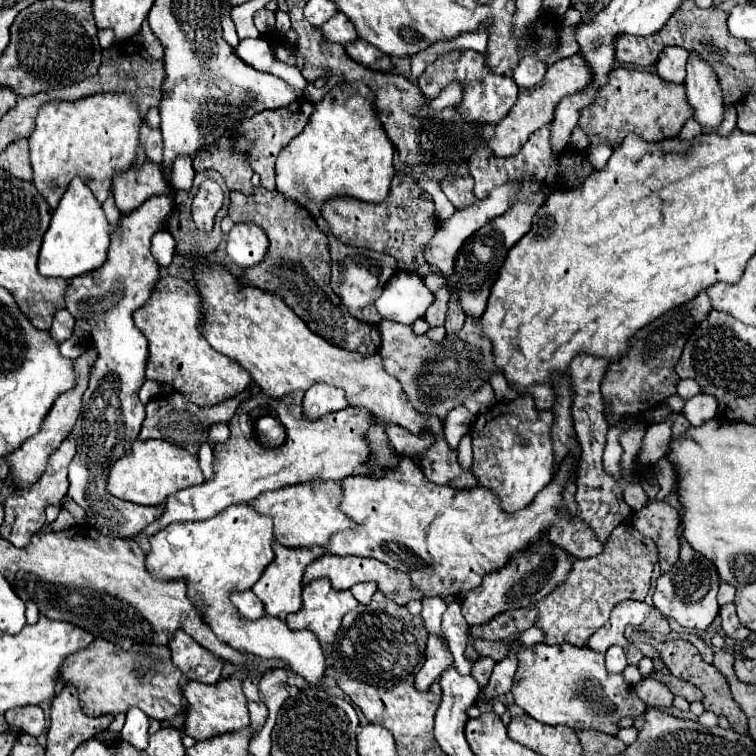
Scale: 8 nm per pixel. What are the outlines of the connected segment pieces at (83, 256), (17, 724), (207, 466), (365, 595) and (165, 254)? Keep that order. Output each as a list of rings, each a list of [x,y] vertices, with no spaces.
[[[76,177],[68,185],[66,193],[60,199],[58,209],[52,215],[50,227],[40,247],[38,271],[44,277],[60,277],[60,279],[72,279],[82,273],[90,273],[92,269],[98,269],[106,261],[108,239],[110,239],[110,223],[104,217],[100,203],[90,193],[88,185],[80,177]]]
[[[30,705],[19,707],[4,713],[8,725],[14,731],[24,731],[30,733],[34,737],[38,737],[44,731],[46,719],[44,719],[44,711],[38,705]]]
[[[208,445],[202,447],[202,451],[198,455],[198,461],[200,461],[200,469],[202,469],[206,481],[212,479],[214,477],[214,469],[212,469],[212,449]]]
[[[358,583],[358,585],[354,585],[350,591],[352,591],[352,595],[354,595],[354,599],[356,599],[358,603],[366,605],[366,603],[372,599],[372,595],[374,595],[376,585],[374,585],[374,583]]]
[[[158,231],[152,239],[152,253],[158,259],[160,265],[170,265],[172,263],[172,255],[174,255],[174,237],[168,231]]]

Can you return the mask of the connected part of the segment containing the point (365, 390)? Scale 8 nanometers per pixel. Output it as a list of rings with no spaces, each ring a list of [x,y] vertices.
[[[194,265],[194,281],[198,295],[202,297],[204,315],[200,333],[206,341],[222,355],[234,359],[242,369],[246,369],[252,381],[270,397],[278,399],[292,391],[306,391],[314,383],[330,383],[334,387],[342,387],[346,391],[346,399],[350,405],[368,407],[376,417],[374,427],[370,429],[370,447],[372,461],[366,465],[368,473],[380,475],[384,467],[396,469],[398,455],[388,449],[386,441],[386,425],[394,423],[412,433],[420,433],[430,429],[436,435],[436,443],[426,451],[426,455],[418,461],[424,475],[438,483],[450,485],[456,489],[472,489],[476,487],[472,471],[464,471],[456,457],[458,453],[448,447],[444,439],[444,429],[438,417],[422,417],[410,401],[406,401],[406,393],[398,385],[398,379],[390,377],[382,367],[382,357],[370,355],[362,357],[360,353],[350,353],[346,349],[338,349],[312,333],[306,323],[288,309],[288,305],[268,291],[260,291],[256,287],[238,285],[240,281],[224,267],[224,265]]]

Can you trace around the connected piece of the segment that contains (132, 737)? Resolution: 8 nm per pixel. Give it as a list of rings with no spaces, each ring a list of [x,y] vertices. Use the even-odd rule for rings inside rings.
[[[132,707],[126,711],[126,723],[124,723],[124,729],[120,731],[120,737],[130,745],[134,745],[136,749],[146,749],[148,725],[150,725],[150,719],[146,717],[146,713],[142,713],[138,707]]]

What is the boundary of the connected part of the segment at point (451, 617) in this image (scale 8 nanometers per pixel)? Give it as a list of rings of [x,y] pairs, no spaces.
[[[450,603],[442,615],[442,635],[450,647],[454,657],[454,667],[460,675],[470,675],[472,663],[464,657],[464,649],[468,643],[468,623],[460,613],[460,603]]]

